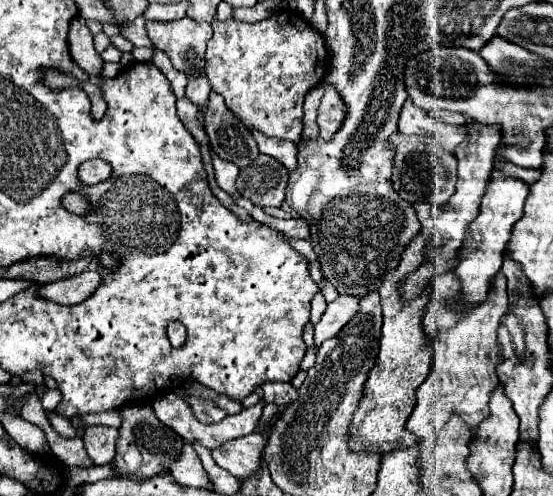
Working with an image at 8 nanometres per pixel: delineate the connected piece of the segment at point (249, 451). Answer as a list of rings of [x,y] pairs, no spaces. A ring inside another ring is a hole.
[[[250,433],[244,439],[234,439],[228,441],[228,445],[214,449],[212,457],[218,463],[218,467],[230,471],[238,479],[260,477],[264,445],[266,445],[264,435]]]

